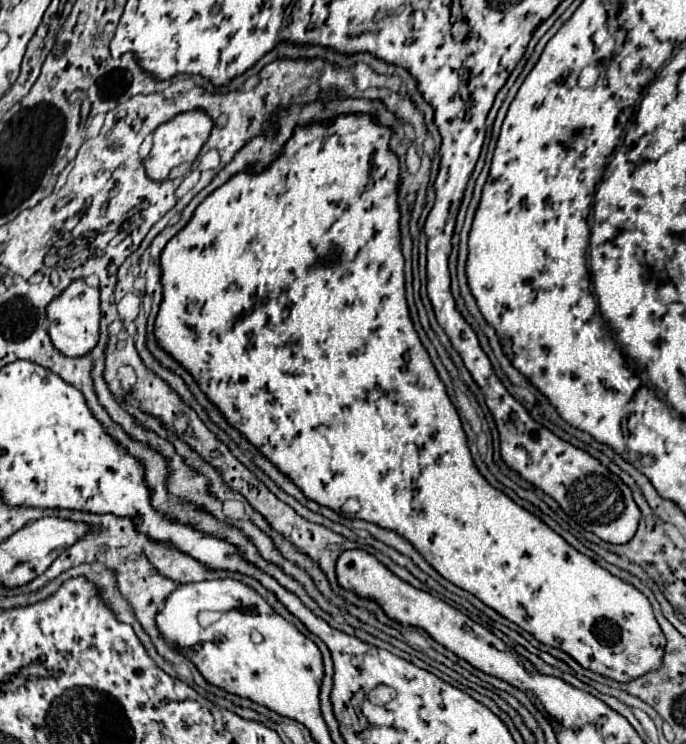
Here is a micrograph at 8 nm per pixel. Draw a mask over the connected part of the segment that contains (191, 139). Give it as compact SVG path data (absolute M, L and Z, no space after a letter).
M183 112L175 116L175 120L169 120L167 124L161 124L153 132L153 148L151 154L145 158L145 172L153 182L165 182L169 178L169 172L181 164L193 164L207 142L209 134L213 130L213 120L205 112Z

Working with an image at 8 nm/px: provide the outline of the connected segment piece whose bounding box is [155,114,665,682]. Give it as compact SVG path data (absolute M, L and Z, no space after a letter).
M369 114L339 116L335 118L333 126L311 124L295 128L295 134L287 142L279 160L275 160L275 164L271 164L263 176L241 172L217 188L211 196L207 196L205 202L201 202L195 210L191 224L187 224L183 232L175 236L175 240L167 242L167 248L161 256L163 302L155 322L155 336L161 348L171 352L197 378L201 390L211 398L213 404L219 406L229 424L235 426L251 444L255 444L263 456L269 458L285 476L289 476L305 492L307 498L337 512L341 512L341 506L347 498L361 500L361 510L355 514L355 518L401 534L445 580L471 592L489 608L531 632L539 642L567 652L573 660L591 672L599 672L617 682L631 682L651 670L661 668L665 636L653 616L649 600L637 588L619 580L591 558L577 552L557 532L515 504L509 496L495 490L475 468L459 414L451 404L445 386L433 368L427 350L421 346L409 318L397 210L399 160L389 150L389 138L391 130L379 126Z

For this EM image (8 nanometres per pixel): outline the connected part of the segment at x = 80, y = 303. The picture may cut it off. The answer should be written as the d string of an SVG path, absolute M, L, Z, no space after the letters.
M75 280L75 284L71 284L67 292L55 298L47 308L47 320L51 324L49 336L55 348L71 358L89 354L99 342L99 318L99 290L87 286L83 280Z

